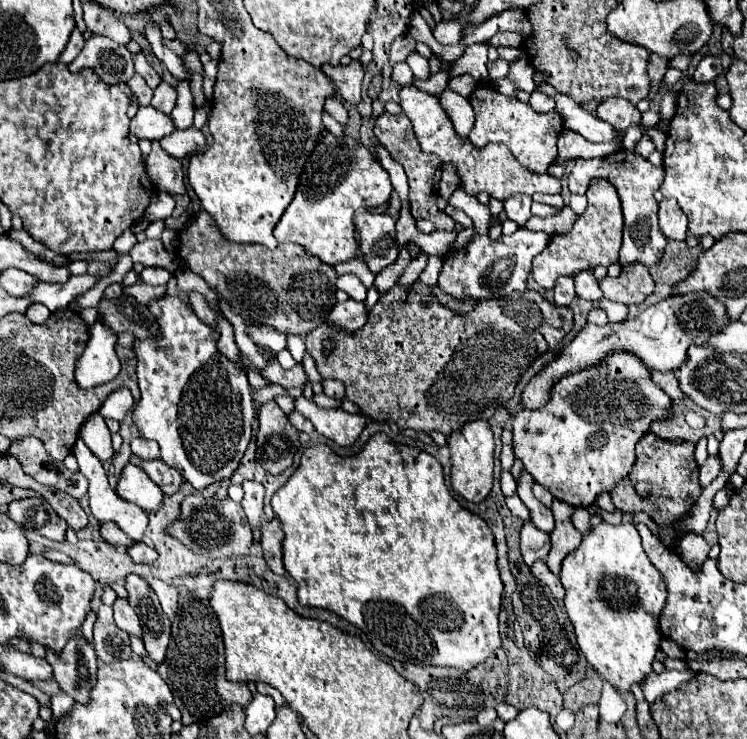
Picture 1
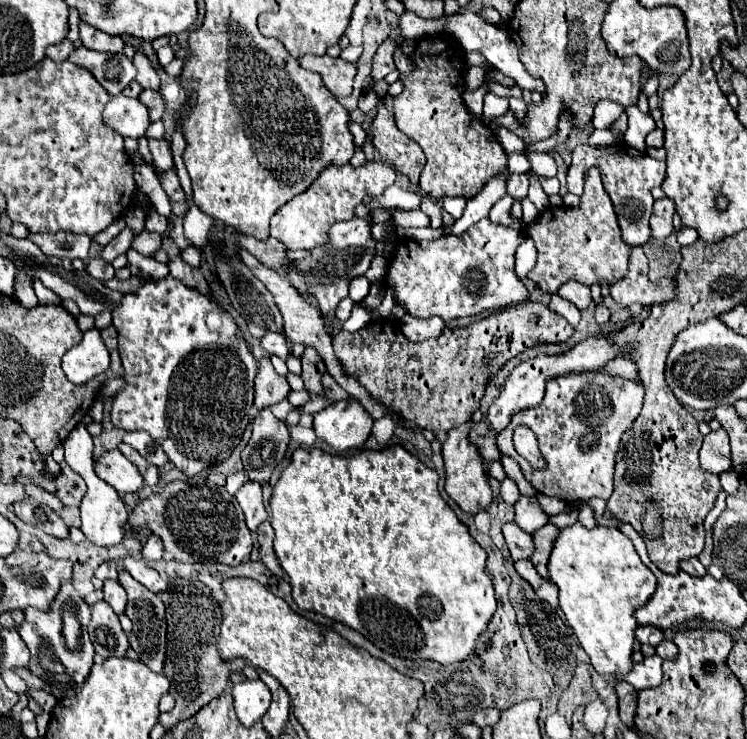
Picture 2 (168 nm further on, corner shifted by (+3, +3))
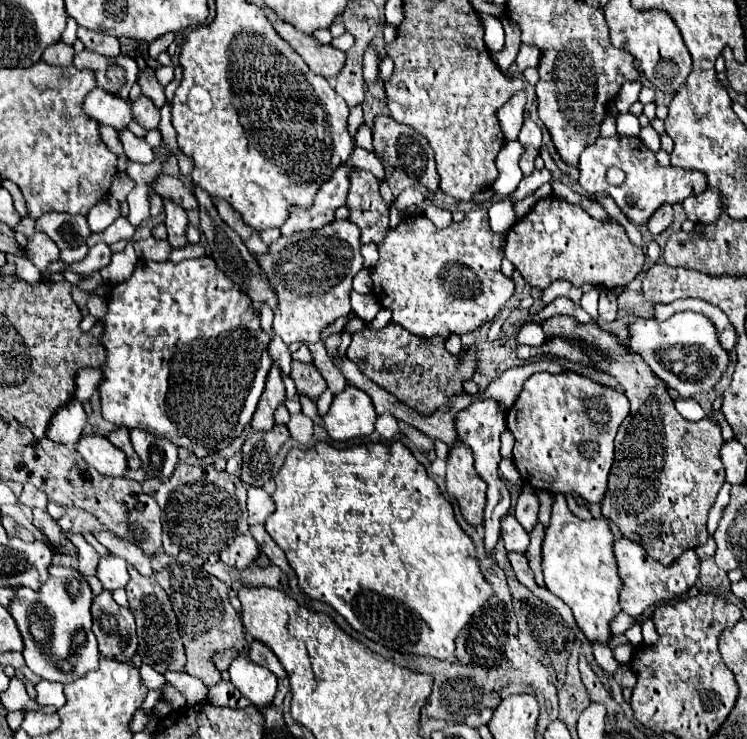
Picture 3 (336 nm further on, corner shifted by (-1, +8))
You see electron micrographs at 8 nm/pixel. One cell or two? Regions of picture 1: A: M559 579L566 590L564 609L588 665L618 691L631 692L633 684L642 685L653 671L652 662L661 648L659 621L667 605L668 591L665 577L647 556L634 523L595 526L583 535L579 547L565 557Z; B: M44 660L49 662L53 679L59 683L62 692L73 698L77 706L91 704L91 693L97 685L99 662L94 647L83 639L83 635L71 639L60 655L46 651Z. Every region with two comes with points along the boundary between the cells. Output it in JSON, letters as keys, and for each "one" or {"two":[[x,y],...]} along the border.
{"A":"one","B":"one"}

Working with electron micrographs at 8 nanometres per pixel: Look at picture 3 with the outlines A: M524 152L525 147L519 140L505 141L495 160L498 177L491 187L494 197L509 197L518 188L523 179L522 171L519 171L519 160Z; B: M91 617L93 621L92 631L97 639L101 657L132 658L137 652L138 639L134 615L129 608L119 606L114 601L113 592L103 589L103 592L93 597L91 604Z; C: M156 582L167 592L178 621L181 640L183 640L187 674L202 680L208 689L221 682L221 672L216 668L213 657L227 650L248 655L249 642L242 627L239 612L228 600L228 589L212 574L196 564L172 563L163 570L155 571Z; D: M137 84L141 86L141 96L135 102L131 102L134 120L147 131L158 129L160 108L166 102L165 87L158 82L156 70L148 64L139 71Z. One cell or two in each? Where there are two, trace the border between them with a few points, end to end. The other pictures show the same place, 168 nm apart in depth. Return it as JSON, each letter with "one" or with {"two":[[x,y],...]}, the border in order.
{"A":"one","B":"one","C":"one","D":{"two":[[141,94],[144,93],[159,109]]}}

